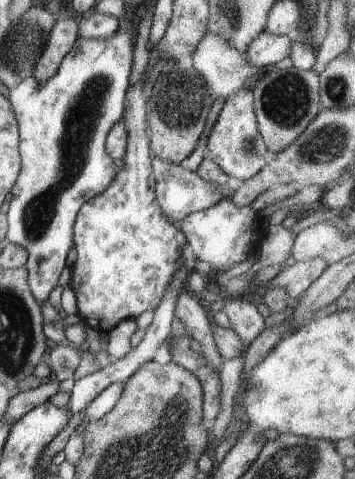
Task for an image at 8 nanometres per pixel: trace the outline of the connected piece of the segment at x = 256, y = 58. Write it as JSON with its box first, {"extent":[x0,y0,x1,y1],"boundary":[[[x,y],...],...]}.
{"extent":[245,32,291,68],"boundary":[[[260,32],[245,51],[246,61],[253,68],[272,66],[290,55],[291,36]]]}

